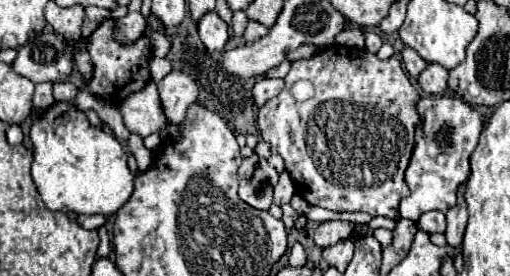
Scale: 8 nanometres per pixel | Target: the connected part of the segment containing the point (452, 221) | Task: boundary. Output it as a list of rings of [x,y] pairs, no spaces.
[[[459,188],[459,196],[457,196],[457,206],[451,208],[445,216],[447,216],[447,230],[445,230],[445,238],[447,244],[451,248],[461,248],[463,242],[463,232],[465,232],[465,224],[467,224],[467,206],[465,206],[465,198],[463,198],[465,188]]]

